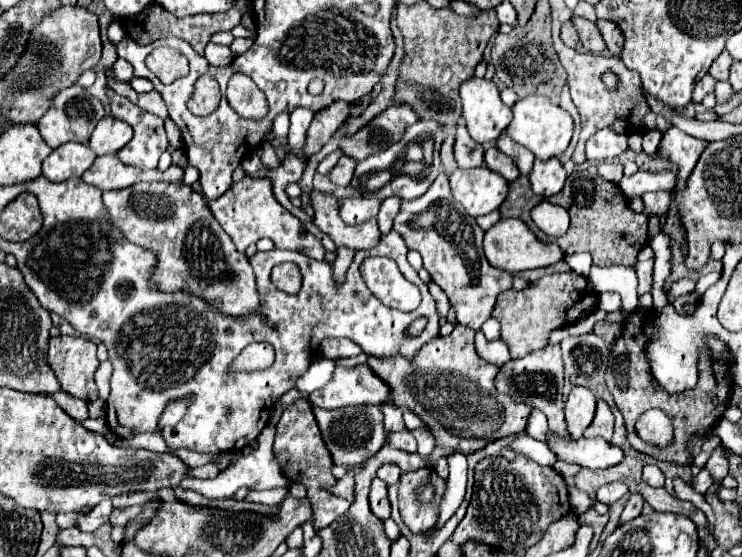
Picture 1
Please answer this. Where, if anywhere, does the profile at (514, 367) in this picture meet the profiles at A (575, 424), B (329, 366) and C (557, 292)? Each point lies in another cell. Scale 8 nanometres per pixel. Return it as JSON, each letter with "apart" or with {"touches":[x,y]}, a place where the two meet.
{"A":{"touches":[566,421]},"B":"apart","C":{"touches":[529,352]}}

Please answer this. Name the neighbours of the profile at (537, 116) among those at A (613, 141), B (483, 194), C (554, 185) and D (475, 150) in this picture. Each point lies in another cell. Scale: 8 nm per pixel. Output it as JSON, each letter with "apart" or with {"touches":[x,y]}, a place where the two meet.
{"A":"apart","B":"apart","C":{"touches":[547,158]},"D":"apart"}

